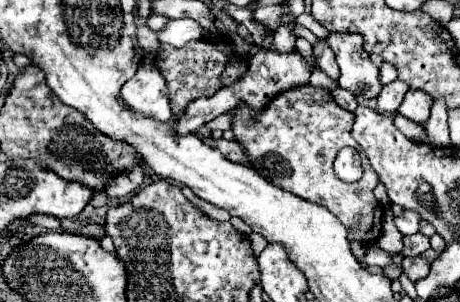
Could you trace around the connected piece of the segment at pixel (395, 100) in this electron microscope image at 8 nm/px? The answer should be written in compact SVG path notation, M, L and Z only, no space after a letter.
M401 80L385 84L383 90L377 96L377 110L383 112L383 114L395 114L397 106L401 104L407 90L409 90L409 86L405 82L401 82Z

